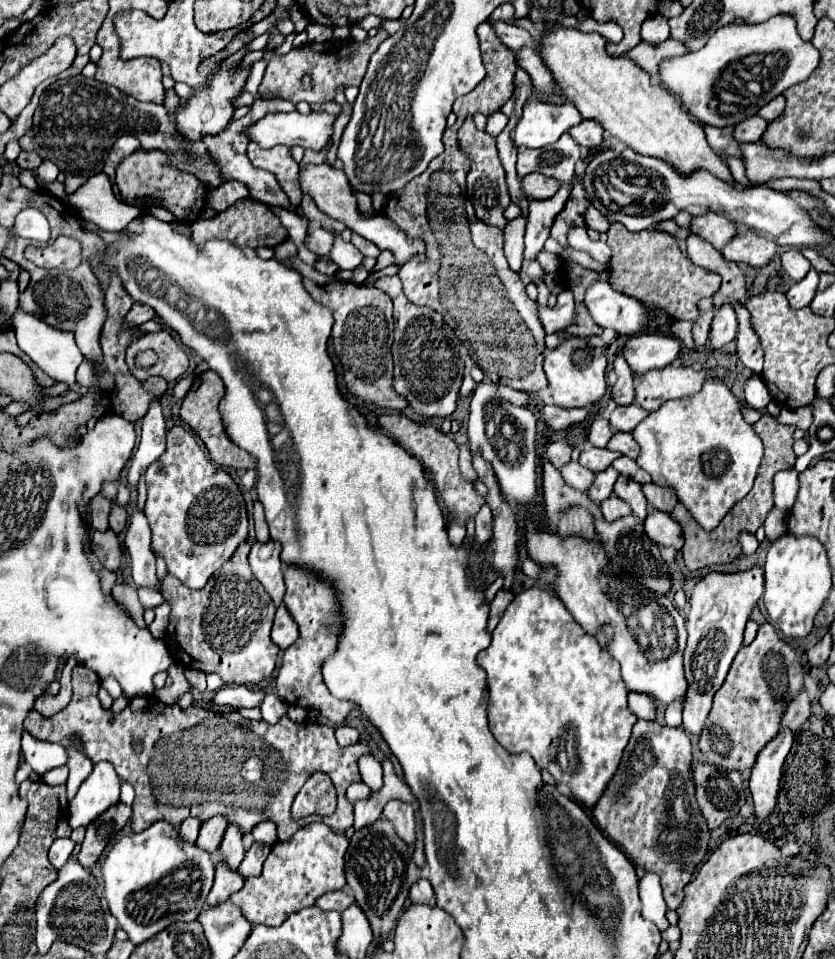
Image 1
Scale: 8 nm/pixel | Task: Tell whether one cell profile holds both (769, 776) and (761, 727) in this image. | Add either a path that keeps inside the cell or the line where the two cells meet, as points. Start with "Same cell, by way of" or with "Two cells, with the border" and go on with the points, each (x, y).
Two cells, with the border (751, 769), (759, 752), (775, 738), (781, 729)

